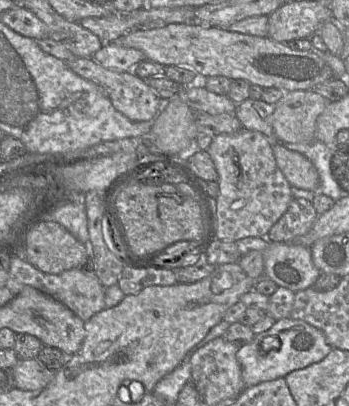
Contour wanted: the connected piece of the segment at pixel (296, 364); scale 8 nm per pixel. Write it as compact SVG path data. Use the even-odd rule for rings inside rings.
M292 318L275 321L273 326L254 336L249 344L240 346L236 357L242 371L244 388L261 382L284 378L288 373L303 369L324 359L333 347L324 333L309 323ZM271 347L272 349L267 350Z

